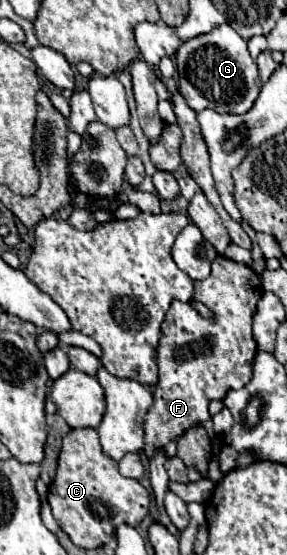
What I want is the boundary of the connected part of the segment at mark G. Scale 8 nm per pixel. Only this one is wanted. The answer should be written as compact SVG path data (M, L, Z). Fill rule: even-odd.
M226 23L182 43L176 53L176 65L180 93L196 113L204 109L216 113L246 113L262 89L258 67L248 53L246 41Z

